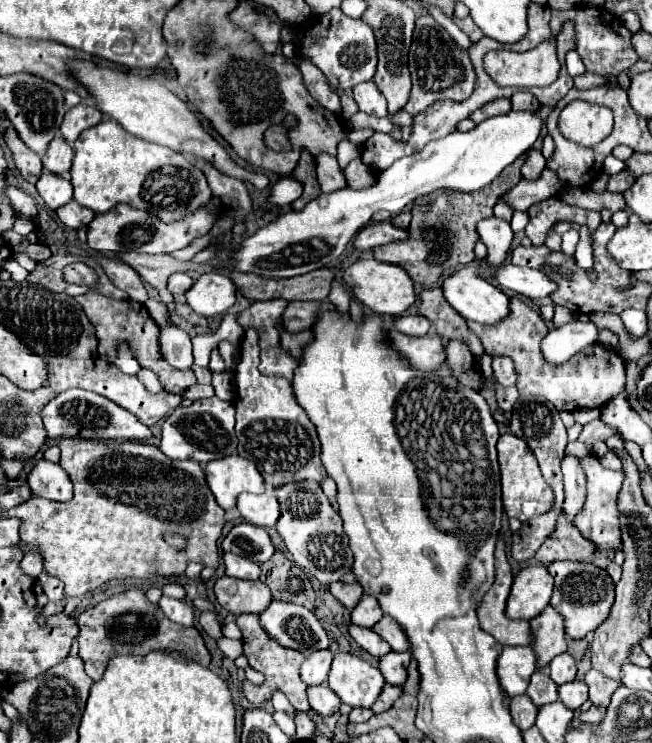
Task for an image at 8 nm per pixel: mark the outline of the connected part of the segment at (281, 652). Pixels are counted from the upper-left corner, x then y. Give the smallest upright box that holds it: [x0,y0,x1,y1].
[236,613,310,711]

